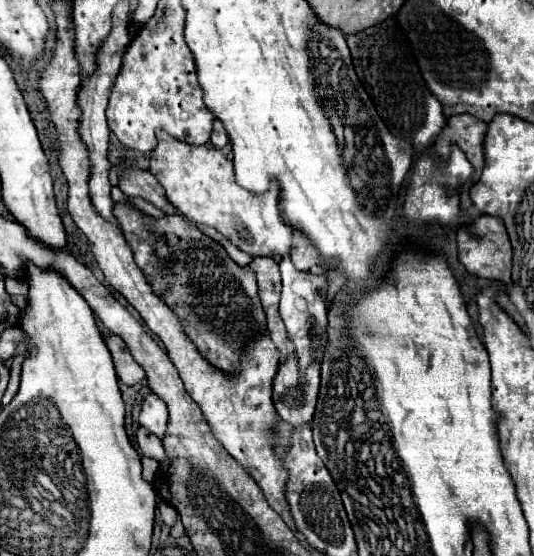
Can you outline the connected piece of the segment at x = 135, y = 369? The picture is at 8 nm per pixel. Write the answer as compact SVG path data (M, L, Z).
M109 334L109 336L105 338L105 344L107 344L107 348L109 348L111 356L113 356L113 364L115 364L115 370L117 370L119 380L121 380L125 386L133 386L133 384L143 382L145 370L143 370L137 362L133 362L133 358L131 358L125 342L121 342L119 336Z

